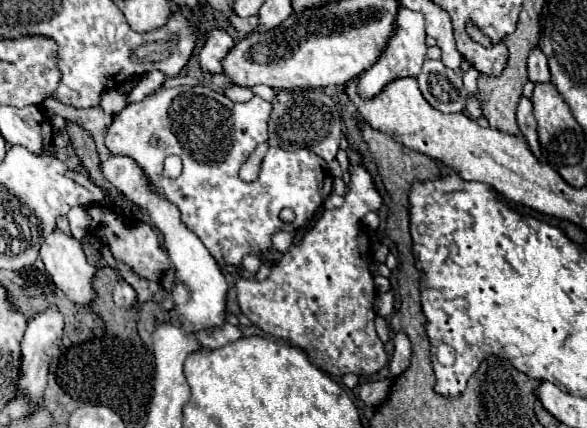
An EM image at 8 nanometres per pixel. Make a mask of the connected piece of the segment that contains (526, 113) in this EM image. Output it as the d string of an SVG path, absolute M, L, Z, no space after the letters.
M526 96L520 98L516 116L518 116L518 128L520 128L522 136L526 138L530 150L540 158L540 146L538 146L538 136L536 136L536 118L532 114L532 102Z

